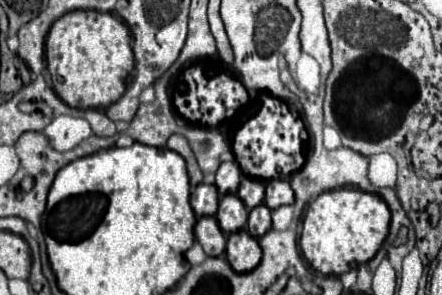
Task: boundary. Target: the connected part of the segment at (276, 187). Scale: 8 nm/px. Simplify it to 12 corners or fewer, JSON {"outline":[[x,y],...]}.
{"outline":[[287,180],[267,182],[265,204],[275,210],[293,204]]}

